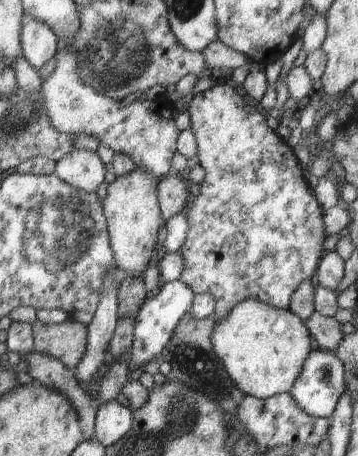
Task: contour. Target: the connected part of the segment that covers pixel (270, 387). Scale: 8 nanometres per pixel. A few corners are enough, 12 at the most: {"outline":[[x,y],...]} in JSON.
{"outline":[[254,298],[212,330],[244,395],[290,393],[312,352],[289,309]]}

